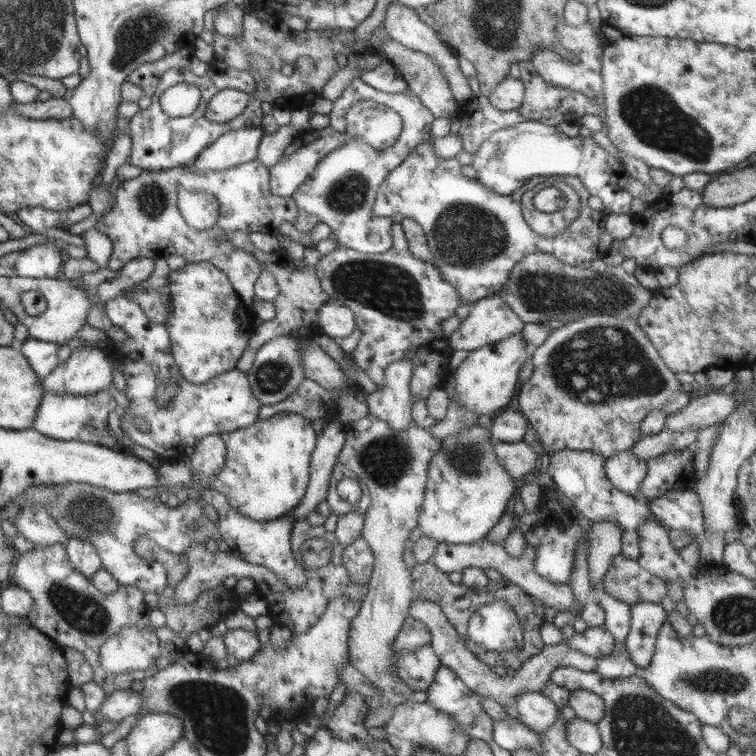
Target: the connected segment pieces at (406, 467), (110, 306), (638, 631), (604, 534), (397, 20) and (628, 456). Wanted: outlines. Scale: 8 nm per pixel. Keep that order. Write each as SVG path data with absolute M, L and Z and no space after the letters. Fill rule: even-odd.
M372 413L360 420L345 423L345 425L346 440L338 456L339 462L355 473L358 480L368 488L371 498L371 504L365 512L364 530L361 537L368 542L374 553L374 570L368 582L368 594L361 600L360 612L354 616L352 628L348 632L350 635L350 640L348 640L350 664L362 675L368 677L368 680L376 685L382 693L381 698L368 698L370 709L378 708L378 718L365 719L366 730L370 730L370 727L384 727L392 718L394 710L400 704L408 701L415 692L400 678L394 679L391 676L390 667L392 667L392 657L394 657L392 647L406 618L410 615L410 604L412 604L412 600L415 600L412 590L413 578L402 557L405 549L404 542L412 529L419 526L418 515L421 512L425 498L424 490L426 490L429 480L428 464L430 464L430 458L442 448L442 439L434 437L430 433L430 429L418 427L415 421L406 431L394 431L388 422Z
M117 299L108 301L104 308L108 318L112 324L116 324L119 328L124 330L127 336L127 342L118 346L120 350L124 351L125 361L122 364L123 375L127 386L125 393L128 397L128 409L118 409L120 412L121 428L126 432L136 444L150 448L153 450L163 461L176 461L183 456L183 451L186 446L196 446L203 436L209 434L226 435L229 432L234 432L239 428L249 427L259 419L259 410L262 406L260 400L254 396L252 392L249 378L246 372L234 368L228 372L219 374L216 378L204 382L204 384L194 384L188 382L184 375L180 372L180 368L175 362L174 355L172 354L172 342L169 338L166 325L159 325L153 323L142 310L138 310L136 306L128 300ZM166 378L174 378L178 382L178 393L176 398L172 399L166 407L158 407L156 403L156 388L162 380Z
M636 602L630 605L630 616L625 648L634 664L645 667L653 657L654 640L667 621L668 614L661 603Z
M612 520L593 523L588 543L588 572L592 583L602 580L612 558L622 552L622 526Z
M392 2L389 10L384 14L384 20L382 22L384 28L390 33L391 38L394 38L396 42L406 45L406 48L412 48L412 50L418 50L418 52L424 52L428 54L430 58L434 58L434 62L438 64L438 68L442 70L442 74L446 76L450 88L452 88L452 94L454 98L460 104L466 104L474 98L472 90L470 89L470 82L460 70L460 60L454 52L450 52L446 49L446 45L440 41L440 38L436 35L436 32L427 24L424 23L415 10L408 6L400 5L399 2Z
M632 449L605 459L605 472L614 489L623 493L636 495L640 484L645 480L649 462L632 453Z

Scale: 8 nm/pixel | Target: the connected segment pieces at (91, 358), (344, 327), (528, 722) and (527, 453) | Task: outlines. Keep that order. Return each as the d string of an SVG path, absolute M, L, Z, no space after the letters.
M96 346L73 348L66 362L41 379L45 392L88 396L110 388L113 368L104 350Z
M330 298L320 308L320 325L325 339L342 340L350 336L356 328L356 316L351 308L336 299Z
M526 692L516 700L514 706L518 709L519 721L538 735L553 726L560 716L554 702L542 692Z
M524 441L494 443L494 454L502 464L505 472L516 482L521 483L532 473L540 461L540 456L534 448Z

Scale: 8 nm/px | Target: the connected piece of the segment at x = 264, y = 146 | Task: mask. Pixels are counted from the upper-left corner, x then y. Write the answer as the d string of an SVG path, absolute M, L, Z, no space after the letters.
M290 124L279 126L270 134L265 133L264 138L260 140L256 159L258 159L260 163L264 163L268 169L271 169L280 158L282 158L284 150L290 146L298 132L299 130L296 130L296 128Z

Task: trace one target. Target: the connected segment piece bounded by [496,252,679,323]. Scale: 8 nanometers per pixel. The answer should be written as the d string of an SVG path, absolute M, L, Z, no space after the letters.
M533 253L521 259L509 273L508 285L496 294L500 295L503 304L508 305L525 323L546 323L550 320L561 319L566 323L576 319L607 314L618 319L636 319L640 311L650 306L654 295L660 290L674 286L679 282L679 270L665 267L655 271L659 286L657 290L646 287L636 287L627 284L607 271L599 274L591 267L577 268L557 260L547 253Z

